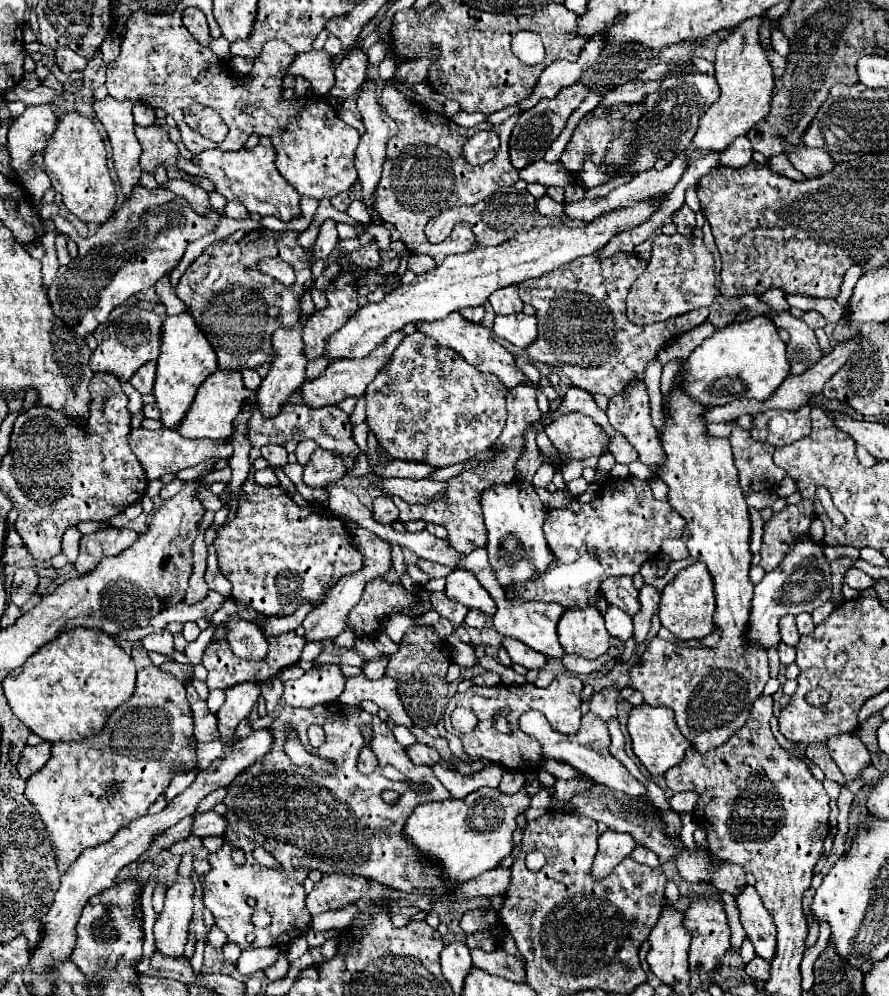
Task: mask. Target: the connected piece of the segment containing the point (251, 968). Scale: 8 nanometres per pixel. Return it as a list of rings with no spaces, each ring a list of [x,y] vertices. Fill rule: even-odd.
[[[269,946],[269,948],[249,948],[241,954],[239,962],[237,962],[237,970],[241,976],[251,976],[259,970],[265,970],[267,966],[271,966],[277,960],[279,948],[277,946]]]

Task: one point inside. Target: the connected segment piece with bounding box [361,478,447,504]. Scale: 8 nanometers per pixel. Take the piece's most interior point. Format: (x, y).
(413, 491)

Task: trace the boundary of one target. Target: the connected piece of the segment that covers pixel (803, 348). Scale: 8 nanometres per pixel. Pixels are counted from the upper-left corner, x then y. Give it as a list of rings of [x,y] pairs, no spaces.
[[[791,312],[773,314],[773,324],[777,328],[785,328],[791,336],[787,342],[787,360],[791,364],[791,374],[803,374],[825,356],[817,336],[801,318],[795,318]]]

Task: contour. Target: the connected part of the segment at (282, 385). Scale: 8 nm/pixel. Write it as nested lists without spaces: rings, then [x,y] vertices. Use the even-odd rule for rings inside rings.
[[[299,318],[295,326],[291,328],[279,328],[273,334],[273,342],[271,342],[271,352],[273,352],[273,362],[269,366],[269,374],[263,378],[261,386],[257,388],[257,402],[259,402],[259,410],[263,412],[263,416],[275,416],[281,408],[281,404],[285,404],[287,396],[293,394],[303,382],[305,382],[305,368],[307,368],[307,356],[303,354],[303,324],[305,320]]]

